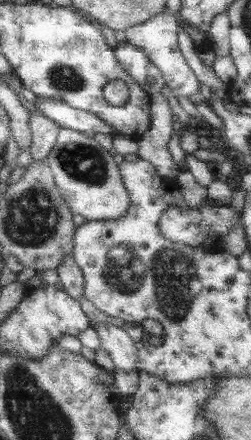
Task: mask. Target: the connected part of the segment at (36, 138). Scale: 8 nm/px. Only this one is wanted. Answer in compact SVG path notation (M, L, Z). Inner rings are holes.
M31 112L32 147L30 149L33 161L47 160L56 146L59 138L60 126L48 116Z

